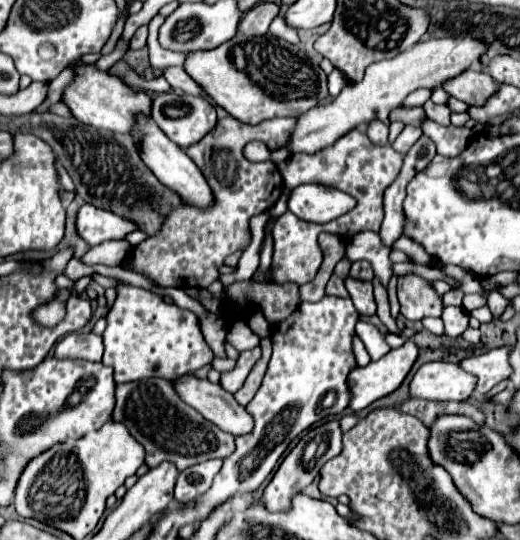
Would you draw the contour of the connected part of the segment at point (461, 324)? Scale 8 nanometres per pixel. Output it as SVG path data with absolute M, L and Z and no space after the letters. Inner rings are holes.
M444 307L442 321L444 321L444 333L448 337L458 337L468 327L468 313L462 307Z

